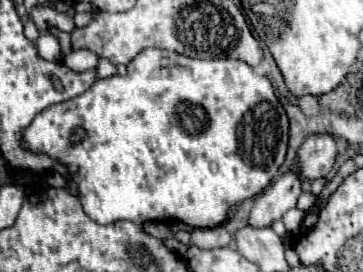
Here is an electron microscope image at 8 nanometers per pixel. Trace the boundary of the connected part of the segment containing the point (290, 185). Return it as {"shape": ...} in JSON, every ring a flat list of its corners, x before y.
{"shape":[[292,168,286,174,282,174,268,190,254,198,248,224,256,228,272,226,274,220,280,220,286,210,296,206,300,194,302,194,300,176,296,174,296,168]]}

